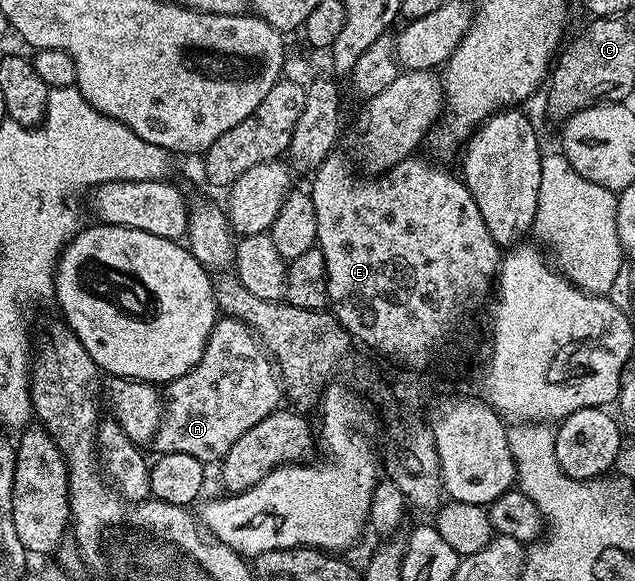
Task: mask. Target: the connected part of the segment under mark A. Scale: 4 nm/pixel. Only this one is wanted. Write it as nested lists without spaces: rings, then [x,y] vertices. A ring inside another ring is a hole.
[[[219,316],[204,355],[192,371],[164,389],[162,422],[152,442],[159,454],[184,452],[203,463],[221,462],[229,448],[284,401],[277,368],[254,331],[235,317]]]

